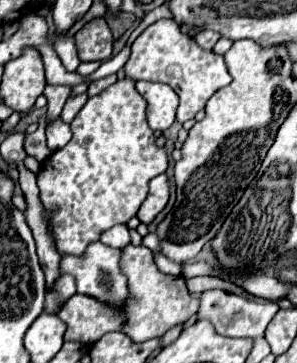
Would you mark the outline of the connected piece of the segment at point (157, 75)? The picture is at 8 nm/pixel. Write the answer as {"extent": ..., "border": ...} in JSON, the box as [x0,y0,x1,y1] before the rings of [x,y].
{"extent":[125,19,231,123],"border":[[[171,19],[157,21],[149,25],[133,43],[133,51],[129,61],[125,63],[125,75],[131,79],[145,79],[145,81],[163,81],[181,99],[181,107],[177,109],[177,121],[185,123],[187,119],[193,119],[201,109],[205,109],[205,103],[211,99],[213,93],[217,93],[221,87],[231,83],[231,75],[227,71],[227,65],[221,55],[213,51],[201,49],[193,37],[181,33],[179,25]]]}

